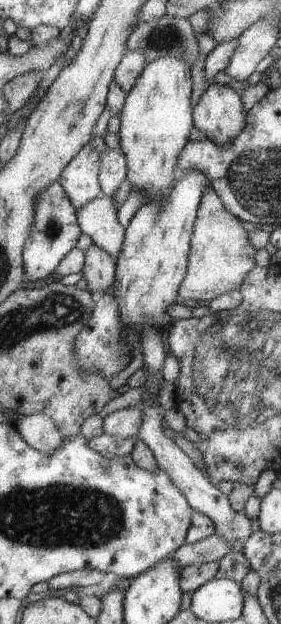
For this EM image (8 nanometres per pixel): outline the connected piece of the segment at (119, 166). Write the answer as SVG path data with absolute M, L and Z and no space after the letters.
M109 148L100 153L100 169L98 183L102 195L113 197L118 187L127 178L127 164L121 149Z

